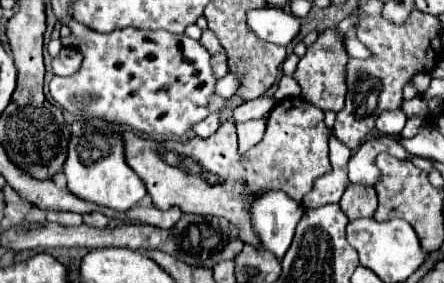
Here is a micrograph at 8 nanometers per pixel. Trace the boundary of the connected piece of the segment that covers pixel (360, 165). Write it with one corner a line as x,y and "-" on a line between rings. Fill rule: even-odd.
377,136
373,140
365,140
359,150
349,158
349,180
355,184
373,186
379,178
375,158
381,152
389,152
391,156
397,156
401,160
409,158
409,152
393,136

